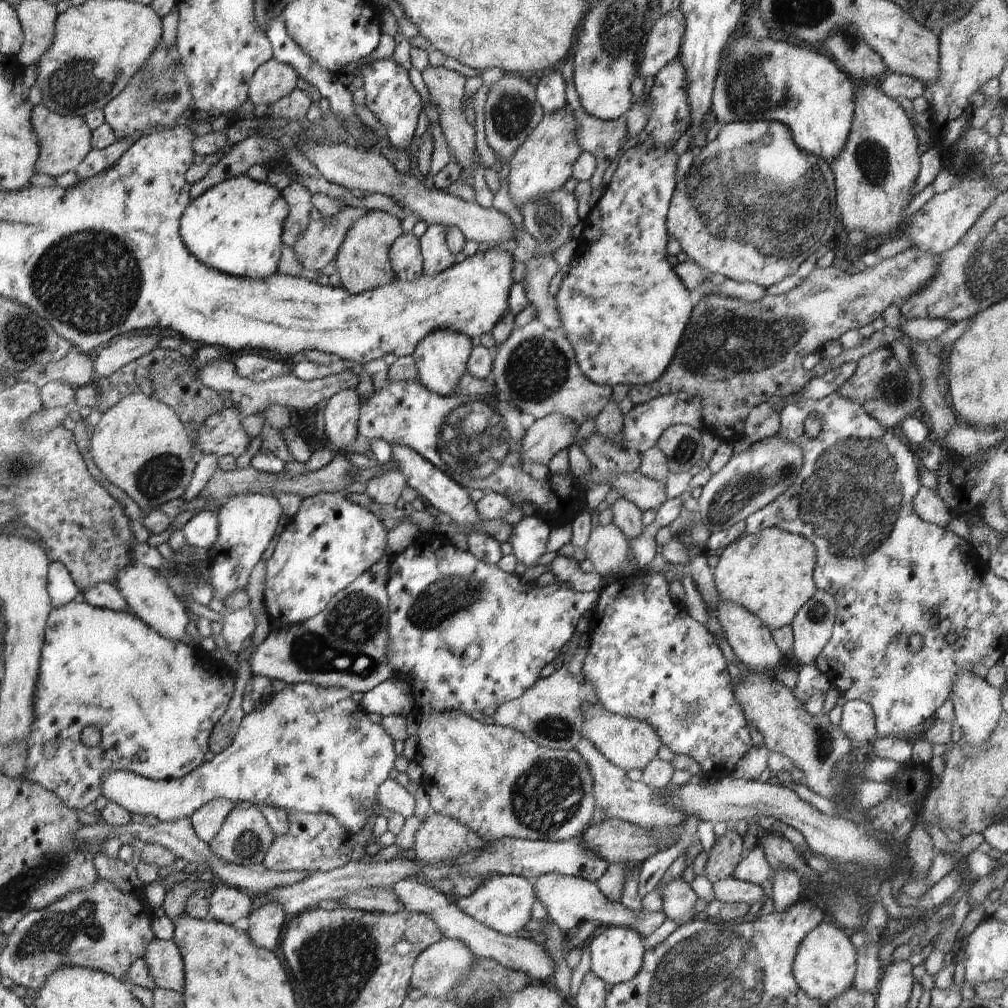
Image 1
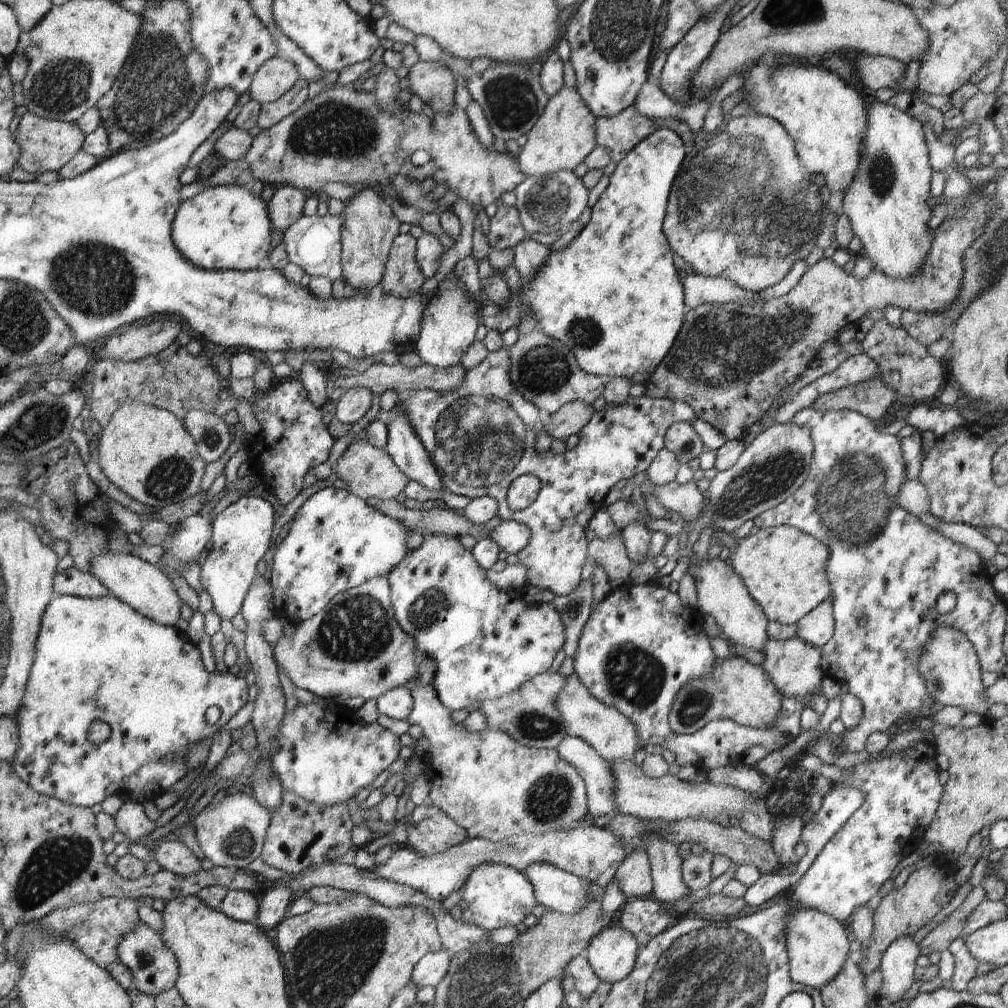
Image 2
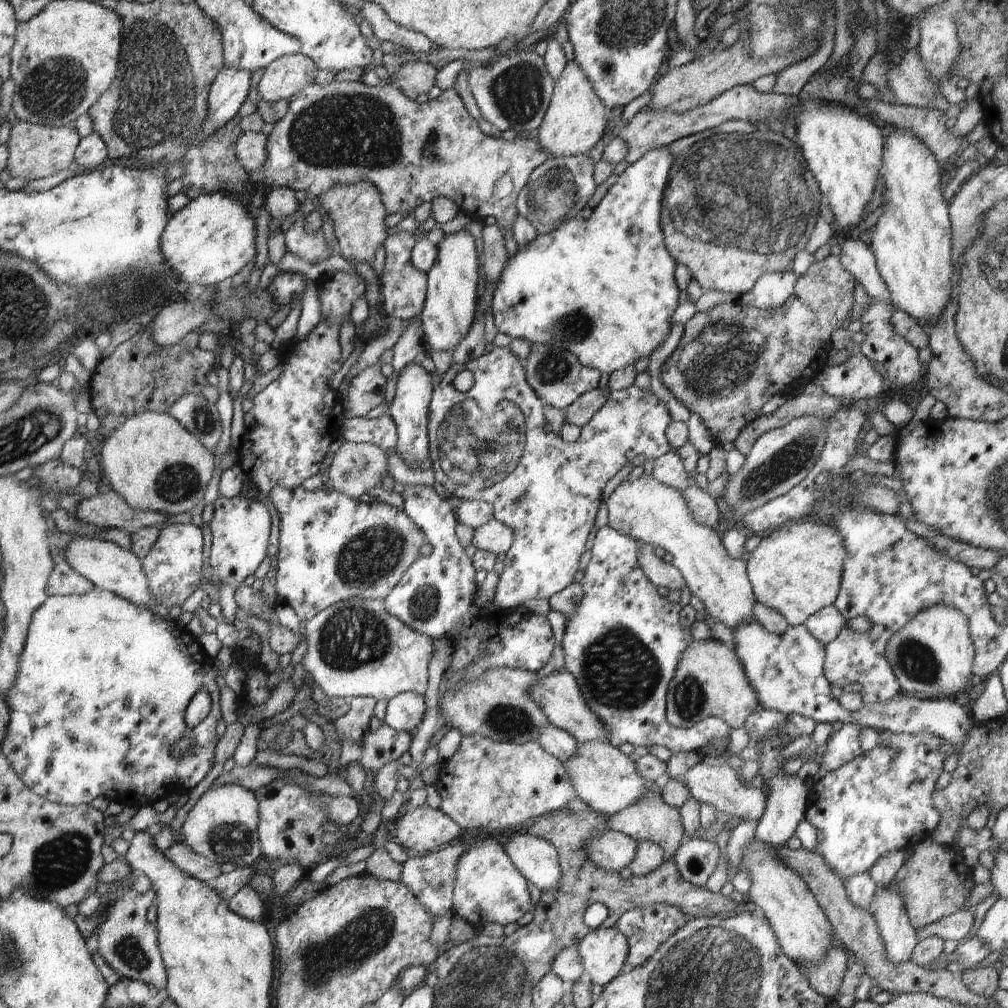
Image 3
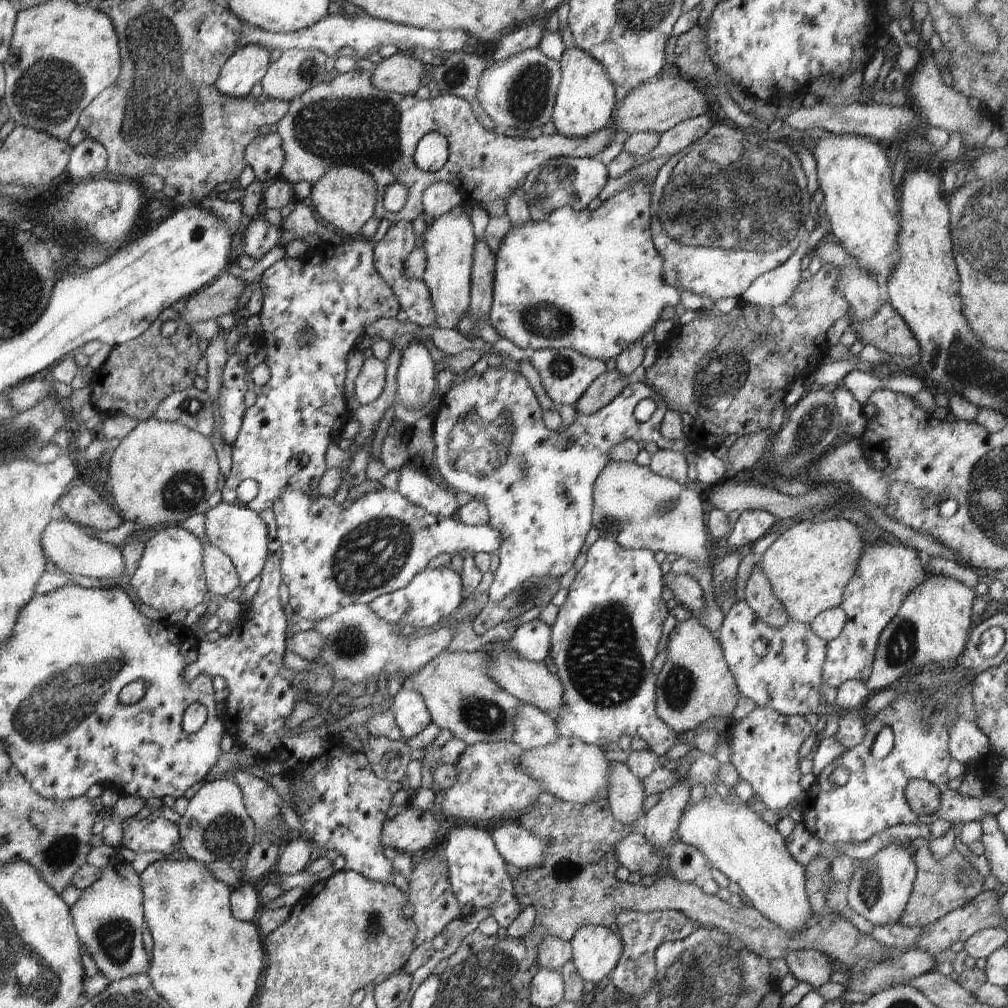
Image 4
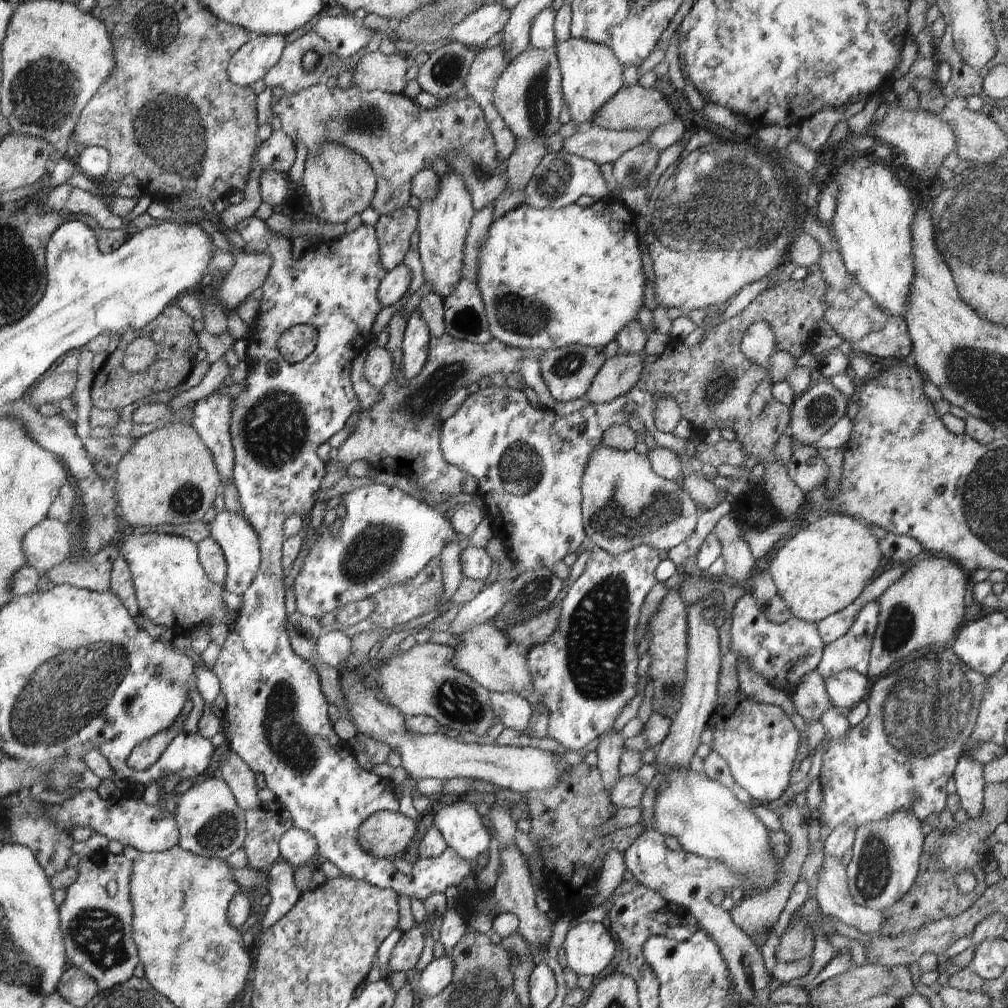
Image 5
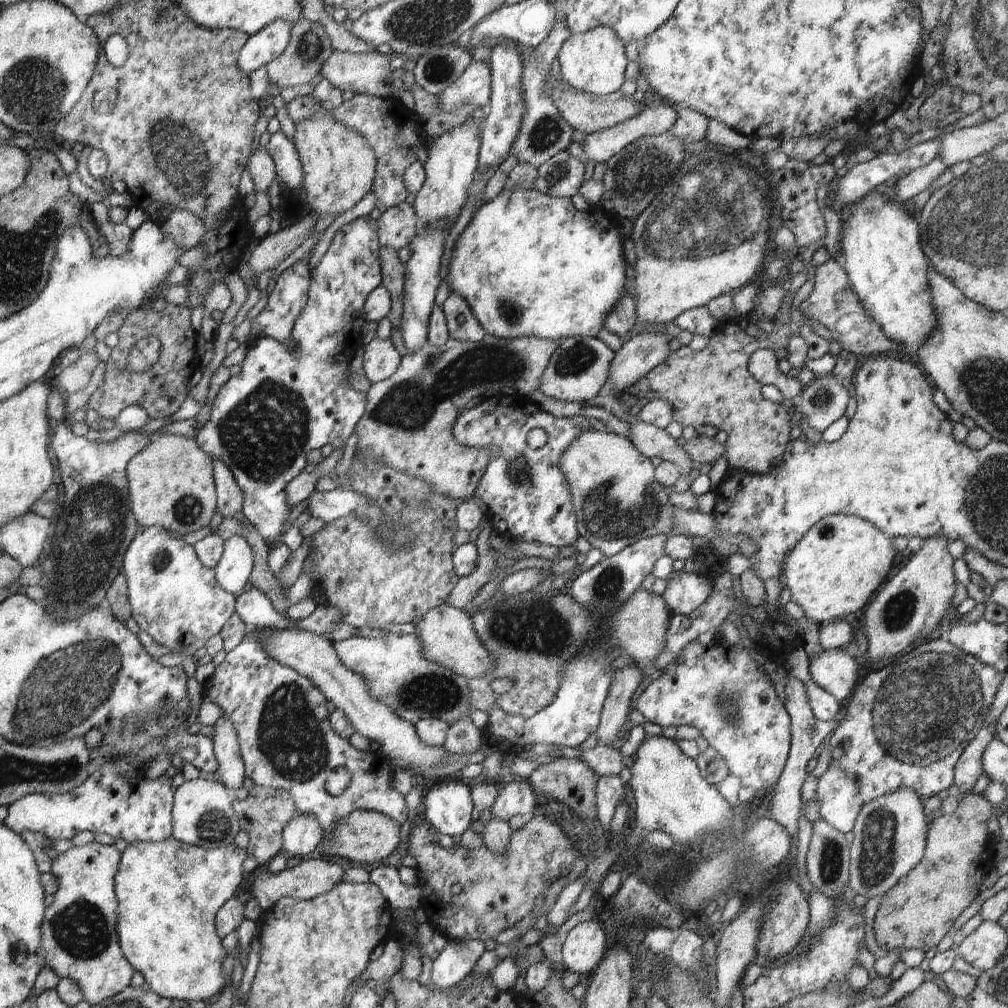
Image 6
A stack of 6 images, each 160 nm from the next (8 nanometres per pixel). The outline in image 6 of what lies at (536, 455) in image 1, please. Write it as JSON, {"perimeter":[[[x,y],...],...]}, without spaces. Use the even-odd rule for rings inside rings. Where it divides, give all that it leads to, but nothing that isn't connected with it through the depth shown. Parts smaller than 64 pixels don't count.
{"perimeter":[[[644,331],[623,342],[609,368],[612,394],[619,397],[631,384],[664,363],[671,353],[669,342],[660,331]]]}

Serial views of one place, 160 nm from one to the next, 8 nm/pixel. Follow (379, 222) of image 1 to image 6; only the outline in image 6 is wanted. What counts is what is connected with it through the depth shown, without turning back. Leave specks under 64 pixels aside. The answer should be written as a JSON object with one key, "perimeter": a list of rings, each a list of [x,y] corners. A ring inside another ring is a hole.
{"perimeter":[[[320,107],[309,119],[295,123],[292,140],[302,163],[309,208],[320,216],[342,214],[360,202],[373,187],[377,163],[372,147],[362,135],[338,122],[328,112],[330,109]]]}

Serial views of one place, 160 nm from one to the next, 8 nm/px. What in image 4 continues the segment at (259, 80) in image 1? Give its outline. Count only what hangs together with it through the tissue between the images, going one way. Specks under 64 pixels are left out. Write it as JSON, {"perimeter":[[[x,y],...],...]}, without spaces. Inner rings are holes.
{"perimeter":[[[288,49],[269,64],[261,84],[270,99],[288,103],[302,96],[310,87],[322,83],[328,57],[320,49]]]}

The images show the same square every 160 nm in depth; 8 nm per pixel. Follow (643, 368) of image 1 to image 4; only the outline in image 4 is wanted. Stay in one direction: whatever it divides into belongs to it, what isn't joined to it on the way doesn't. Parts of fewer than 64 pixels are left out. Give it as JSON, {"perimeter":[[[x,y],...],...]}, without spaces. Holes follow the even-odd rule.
{"perimeter":[[[642,182],[635,183],[605,200],[596,210],[585,208],[578,212],[572,207],[565,206],[551,212],[543,221],[534,221],[530,218],[528,222],[512,226],[500,242],[498,252],[495,254],[495,284],[488,314],[489,321],[502,339],[511,340],[518,348],[531,352],[542,349],[574,349],[588,358],[606,362],[610,358],[618,358],[627,346],[640,341],[650,328],[656,326],[664,308],[674,308],[680,302],[679,290],[662,280],[664,269],[666,264],[655,249],[651,235],[651,186]]]}

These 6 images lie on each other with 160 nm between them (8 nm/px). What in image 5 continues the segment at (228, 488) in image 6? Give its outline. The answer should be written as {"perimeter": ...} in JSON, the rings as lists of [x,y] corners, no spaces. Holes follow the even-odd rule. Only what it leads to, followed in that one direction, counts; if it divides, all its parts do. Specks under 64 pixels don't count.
{"perimeter":[[[212,393],[194,403],[191,413],[191,426],[196,429],[200,440],[212,453],[221,484],[233,480],[235,458],[229,434],[232,406],[233,401],[227,396]]]}

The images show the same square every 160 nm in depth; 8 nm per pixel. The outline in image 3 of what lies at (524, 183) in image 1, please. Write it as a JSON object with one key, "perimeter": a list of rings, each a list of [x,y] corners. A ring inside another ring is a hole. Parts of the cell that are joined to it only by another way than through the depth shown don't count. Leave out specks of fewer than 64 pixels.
{"perimeter":[[[567,61],[562,74],[555,80],[553,95],[545,112],[542,124],[539,126],[538,144],[544,149],[549,158],[562,158],[567,156],[581,155],[589,152],[606,132],[608,124],[608,112],[602,104],[600,98],[597,97],[596,91],[593,89],[592,83],[588,80],[580,65],[574,61]]]}

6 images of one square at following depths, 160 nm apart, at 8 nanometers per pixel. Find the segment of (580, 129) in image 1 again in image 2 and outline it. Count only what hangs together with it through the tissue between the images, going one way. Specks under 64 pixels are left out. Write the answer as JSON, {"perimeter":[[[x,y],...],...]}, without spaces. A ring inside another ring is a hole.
{"perimeter":[[[634,105],[616,116],[597,117],[596,146],[604,146],[606,150],[610,150],[611,160],[618,164],[636,144],[657,132],[658,124],[660,120],[650,120],[642,116]]]}

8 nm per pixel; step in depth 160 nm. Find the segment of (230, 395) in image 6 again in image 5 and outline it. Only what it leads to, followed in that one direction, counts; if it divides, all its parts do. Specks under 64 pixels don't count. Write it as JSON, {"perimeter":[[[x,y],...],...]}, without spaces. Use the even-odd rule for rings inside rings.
{"perimeter":[[[254,215],[246,218],[242,222],[239,222],[234,230],[242,236],[244,242],[246,242],[246,249],[244,252],[259,252],[268,253],[272,259],[272,266],[270,272],[268,273],[268,278],[266,278],[263,283],[262,290],[263,296],[259,301],[259,311],[256,316],[256,332],[252,332],[252,338],[247,340],[249,343],[247,348],[246,361],[248,363],[248,376],[244,379],[246,382],[246,390],[244,390],[237,398],[233,398],[233,406],[231,410],[231,421],[229,422],[229,434],[231,435],[231,443],[233,446],[233,453],[235,458],[235,465],[233,468],[233,481],[236,485],[236,489],[239,492],[238,496],[242,505],[242,512],[245,519],[253,526],[256,531],[260,541],[261,550],[261,563],[250,583],[250,586],[246,589],[246,592],[242,595],[243,605],[242,608],[237,612],[239,615],[233,620],[229,625],[229,634],[221,646],[221,652],[216,660],[214,666],[211,670],[218,676],[220,681],[220,690],[224,692],[224,698],[226,698],[226,711],[222,720],[225,724],[225,734],[227,742],[229,743],[229,749],[234,751],[246,764],[253,770],[254,773],[260,772],[264,776],[264,782],[266,782],[266,787],[268,787],[272,792],[274,792],[276,798],[286,807],[286,810],[291,814],[292,822],[294,827],[305,830],[312,834],[312,836],[317,840],[317,854],[319,860],[329,860],[342,872],[344,877],[350,877],[353,879],[358,879],[361,881],[369,882],[374,886],[380,887],[381,889],[393,890],[399,897],[405,896],[409,898],[417,898],[418,900],[426,900],[431,894],[444,893],[448,886],[456,886],[465,879],[465,877],[470,877],[472,875],[478,874],[483,870],[489,859],[489,852],[483,852],[472,862],[464,860],[464,857],[457,855],[454,850],[446,847],[446,850],[437,857],[430,857],[427,859],[418,858],[417,864],[413,866],[413,872],[409,875],[400,873],[394,864],[392,859],[379,859],[373,857],[370,853],[367,853],[364,849],[359,847],[357,843],[356,835],[358,834],[359,826],[362,821],[365,821],[371,814],[379,813],[380,811],[394,811],[398,813],[398,801],[399,799],[395,796],[395,785],[389,779],[380,777],[374,772],[365,770],[358,765],[356,761],[353,749],[349,744],[344,747],[344,742],[340,737],[336,735],[333,729],[333,724],[328,718],[328,704],[327,696],[322,692],[321,682],[317,673],[317,670],[303,658],[300,658],[293,650],[289,641],[289,634],[286,630],[287,616],[286,609],[284,606],[284,572],[282,567],[282,543],[286,540],[286,536],[283,533],[283,522],[290,515],[302,515],[303,517],[309,516],[313,505],[316,503],[316,494],[320,492],[321,480],[325,475],[325,468],[327,462],[323,461],[319,456],[316,455],[316,449],[322,443],[328,443],[328,439],[334,436],[336,432],[340,432],[340,429],[346,426],[348,418],[352,416],[353,412],[360,411],[362,408],[358,402],[356,393],[353,391],[351,385],[351,364],[352,360],[356,358],[356,349],[360,344],[365,344],[369,338],[369,331],[376,316],[382,310],[377,297],[377,290],[381,280],[386,276],[387,270],[380,264],[380,251],[379,244],[377,241],[376,231],[372,225],[360,225],[356,230],[351,233],[346,233],[341,239],[332,238],[331,240],[320,240],[314,245],[309,246],[298,260],[294,260],[291,255],[291,244],[290,240],[284,236],[276,236],[263,220],[257,219]],[[310,324],[314,326],[317,330],[317,343],[315,344],[312,354],[305,358],[301,363],[297,365],[290,364],[283,359],[283,356],[279,353],[277,342],[278,337],[287,328],[293,327],[294,325]]]}

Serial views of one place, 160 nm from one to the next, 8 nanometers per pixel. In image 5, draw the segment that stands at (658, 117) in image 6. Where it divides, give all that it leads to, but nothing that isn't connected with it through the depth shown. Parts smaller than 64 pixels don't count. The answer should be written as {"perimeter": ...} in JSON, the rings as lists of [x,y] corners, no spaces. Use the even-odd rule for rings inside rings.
{"perimeter":[[[589,124],[565,139],[562,150],[602,166],[614,162],[627,150],[648,141],[652,131],[652,129],[608,130]]]}

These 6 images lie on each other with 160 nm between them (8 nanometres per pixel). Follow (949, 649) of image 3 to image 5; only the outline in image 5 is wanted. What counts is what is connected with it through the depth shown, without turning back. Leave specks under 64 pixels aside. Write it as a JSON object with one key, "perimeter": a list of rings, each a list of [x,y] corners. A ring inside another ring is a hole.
{"perimeter":[[[926,553],[921,561],[917,561],[908,567],[877,599],[879,606],[879,617],[877,618],[876,632],[869,658],[869,678],[882,676],[889,666],[894,662],[906,658],[908,654],[932,646],[932,644],[948,644],[958,634],[964,625],[964,594],[970,574],[964,571],[952,559],[937,558],[935,555]]]}

